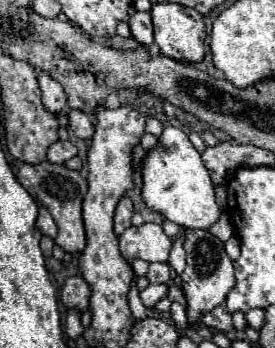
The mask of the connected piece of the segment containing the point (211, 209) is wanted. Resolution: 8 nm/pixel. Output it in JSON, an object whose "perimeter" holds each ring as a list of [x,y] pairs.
{"perimeter":[[[171,125],[161,133],[159,145],[145,155],[143,199],[151,209],[179,227],[209,229],[221,217],[221,209],[215,201],[215,187],[201,161],[201,155],[191,145],[189,137]]]}

